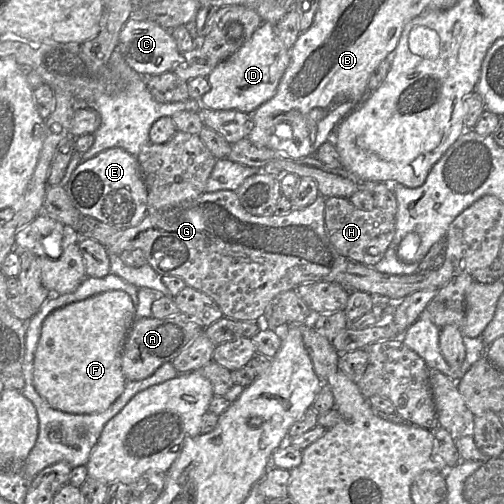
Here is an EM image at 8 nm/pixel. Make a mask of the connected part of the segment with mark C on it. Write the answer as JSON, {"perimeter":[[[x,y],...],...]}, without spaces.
{"perimeter":[[[131,17],[121,29],[118,47],[126,63],[142,76],[171,71],[182,57],[170,30],[157,23],[135,17]]]}

